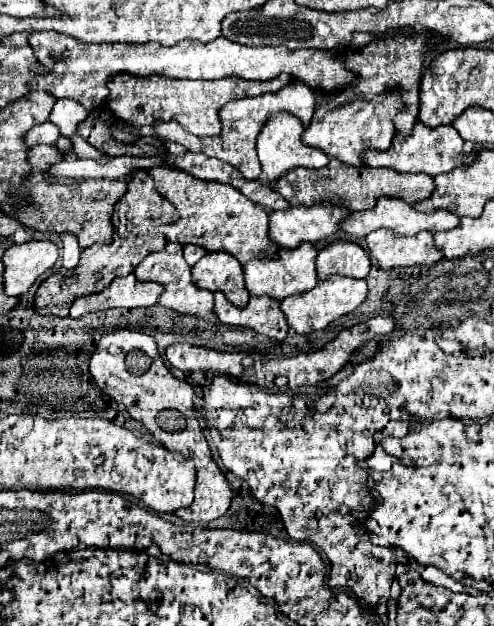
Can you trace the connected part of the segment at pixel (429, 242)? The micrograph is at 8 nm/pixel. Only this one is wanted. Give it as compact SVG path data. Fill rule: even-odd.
M377 229L375 233L369 233L365 241L383 269L433 265L443 257L439 247L433 243L431 231L421 231L413 237L399 237L391 233L391 229Z

